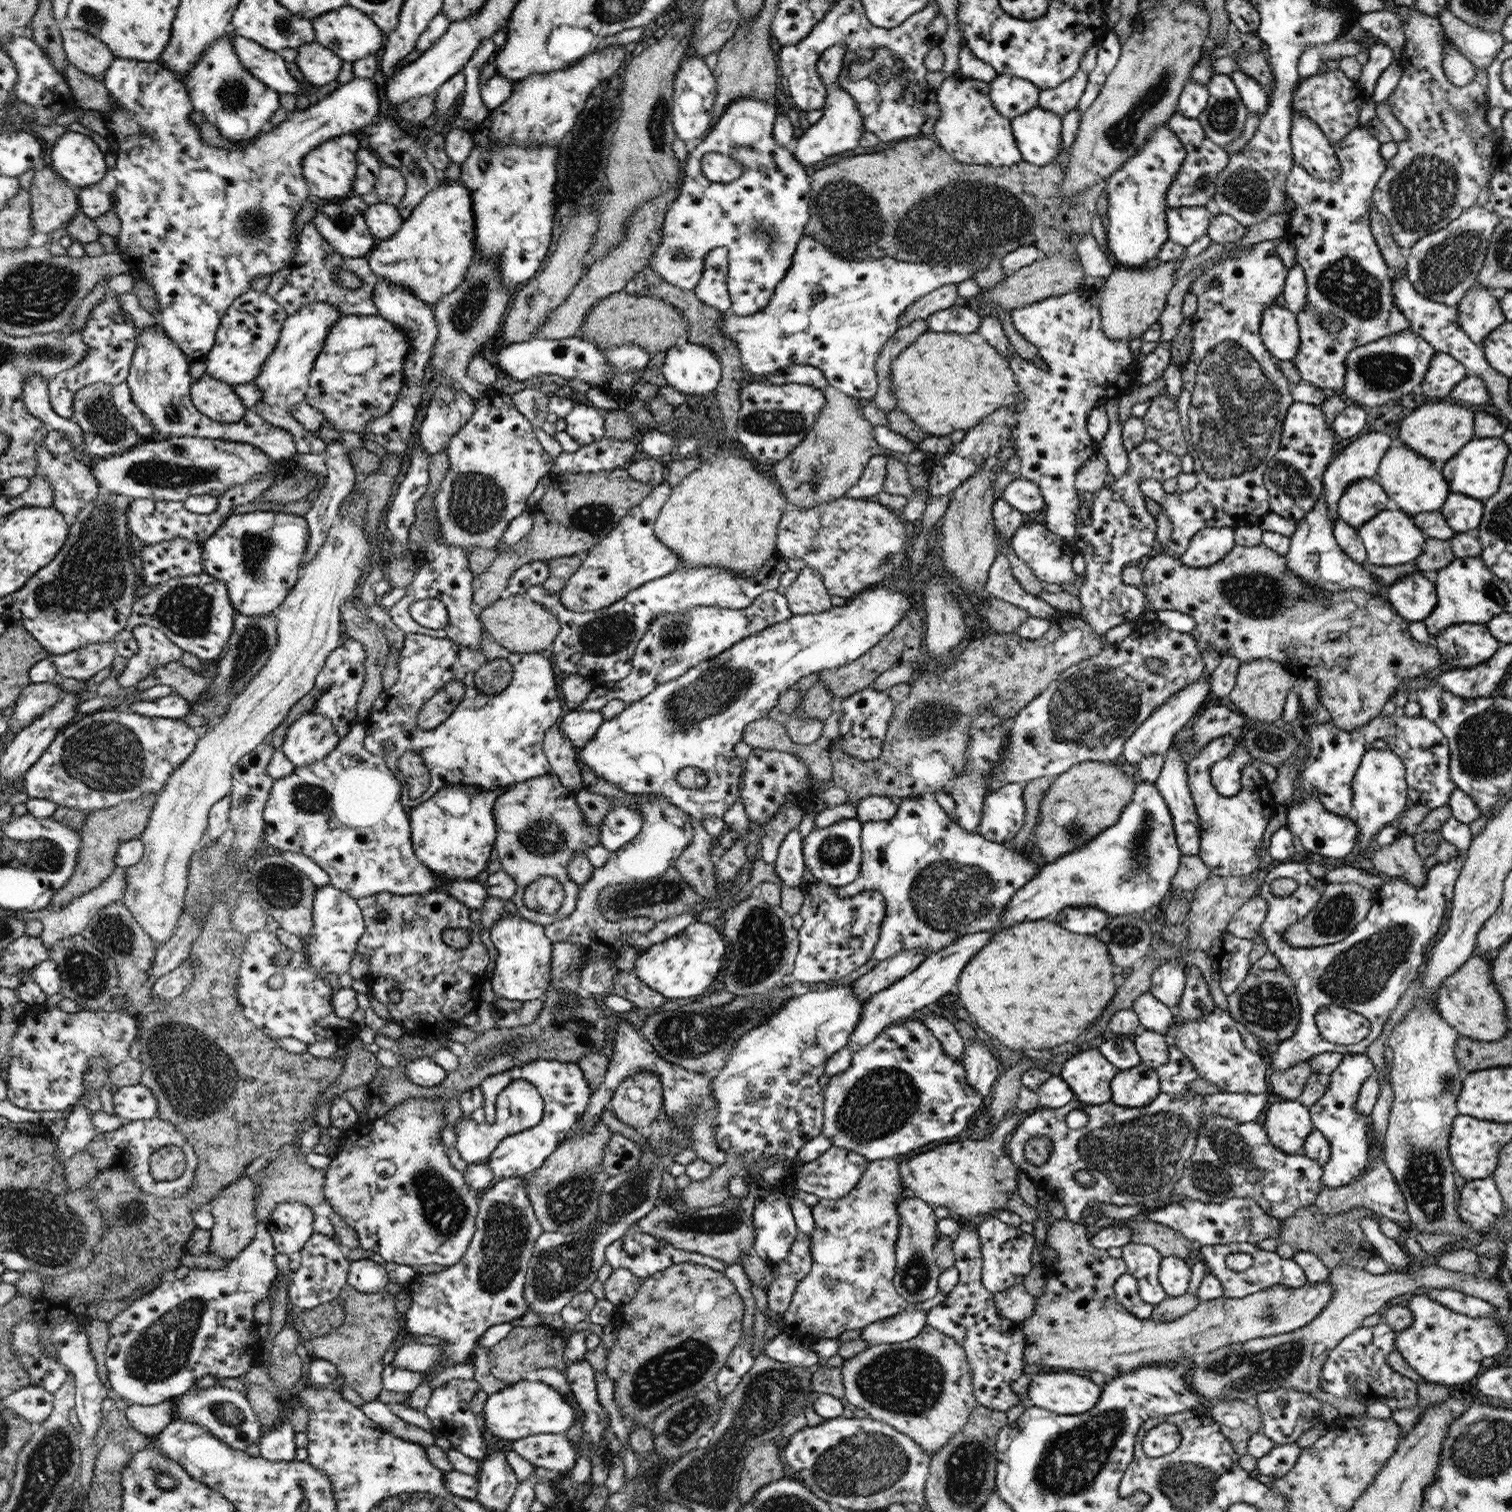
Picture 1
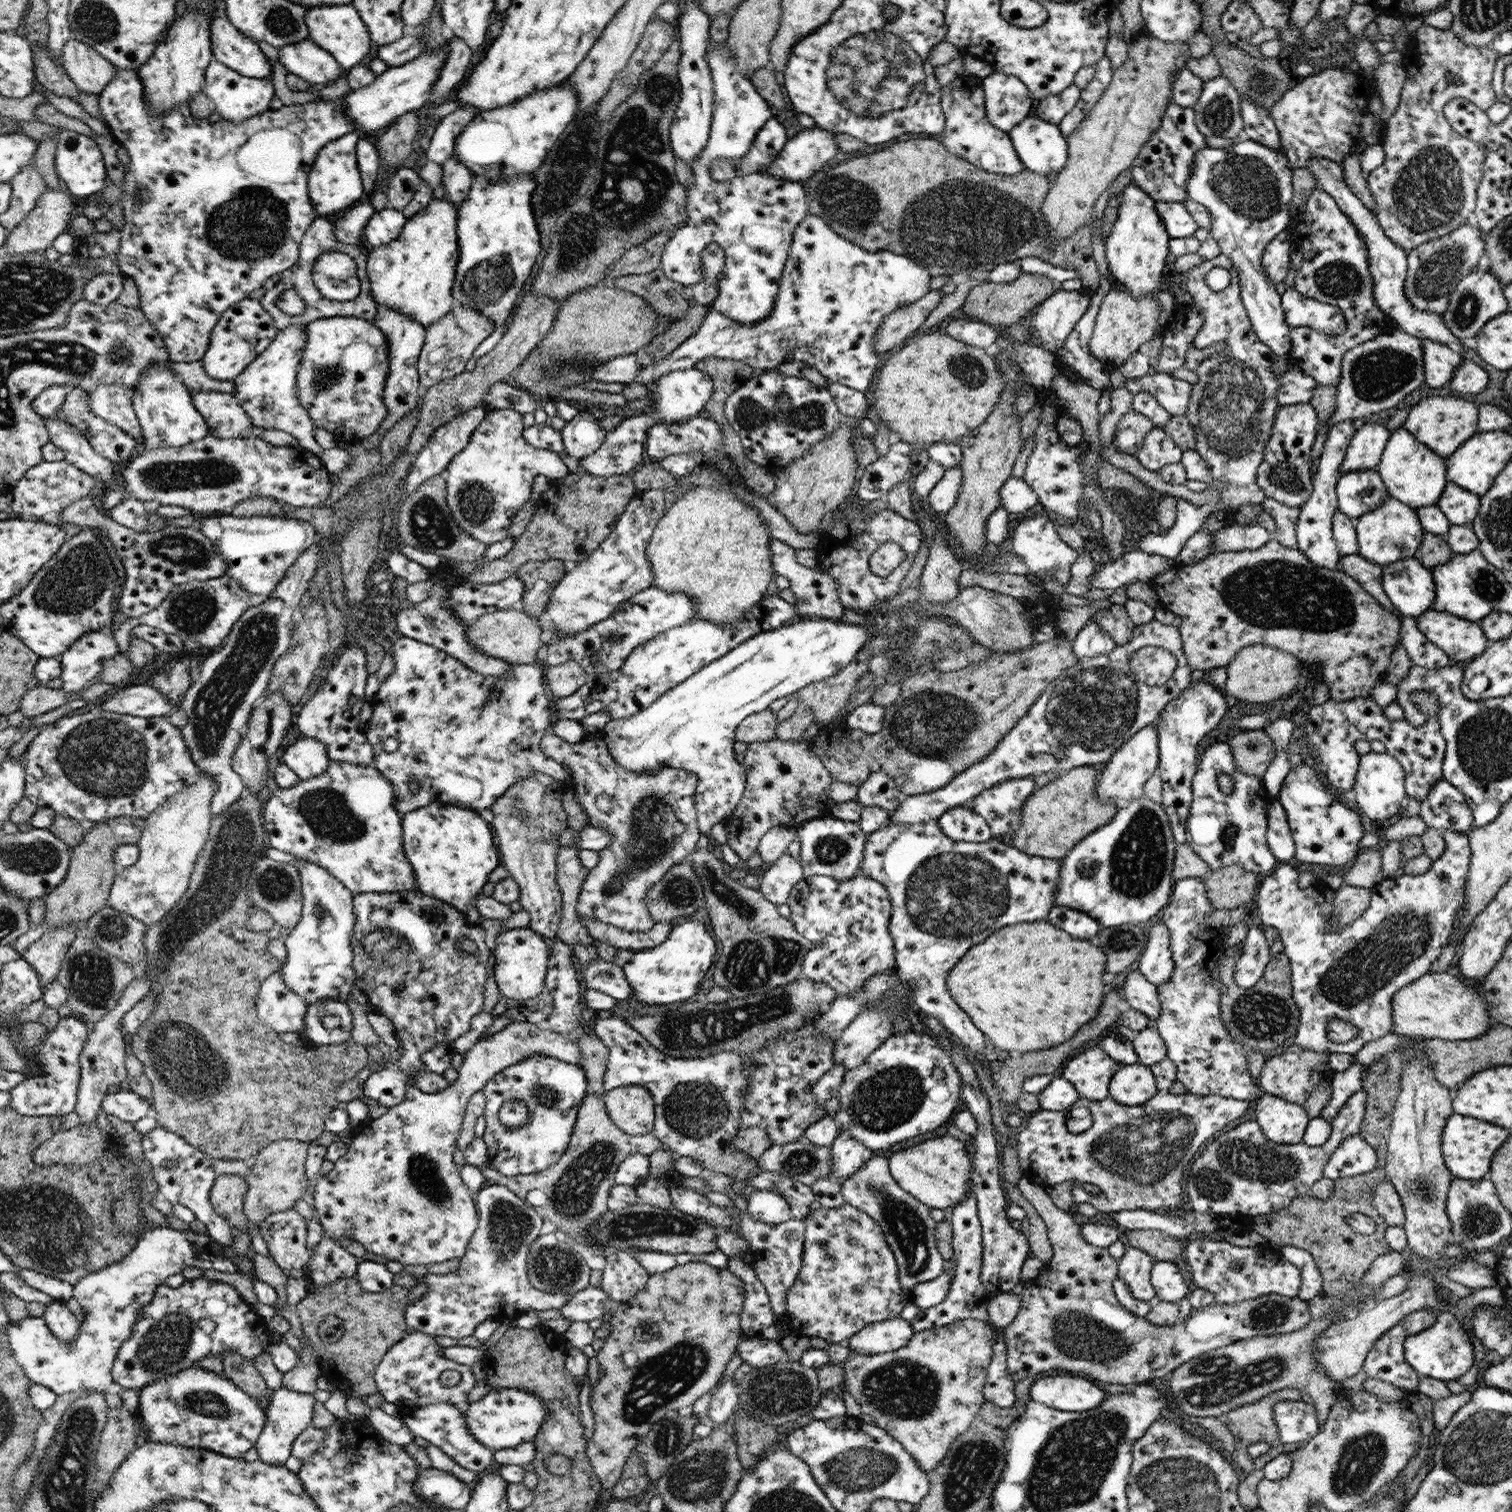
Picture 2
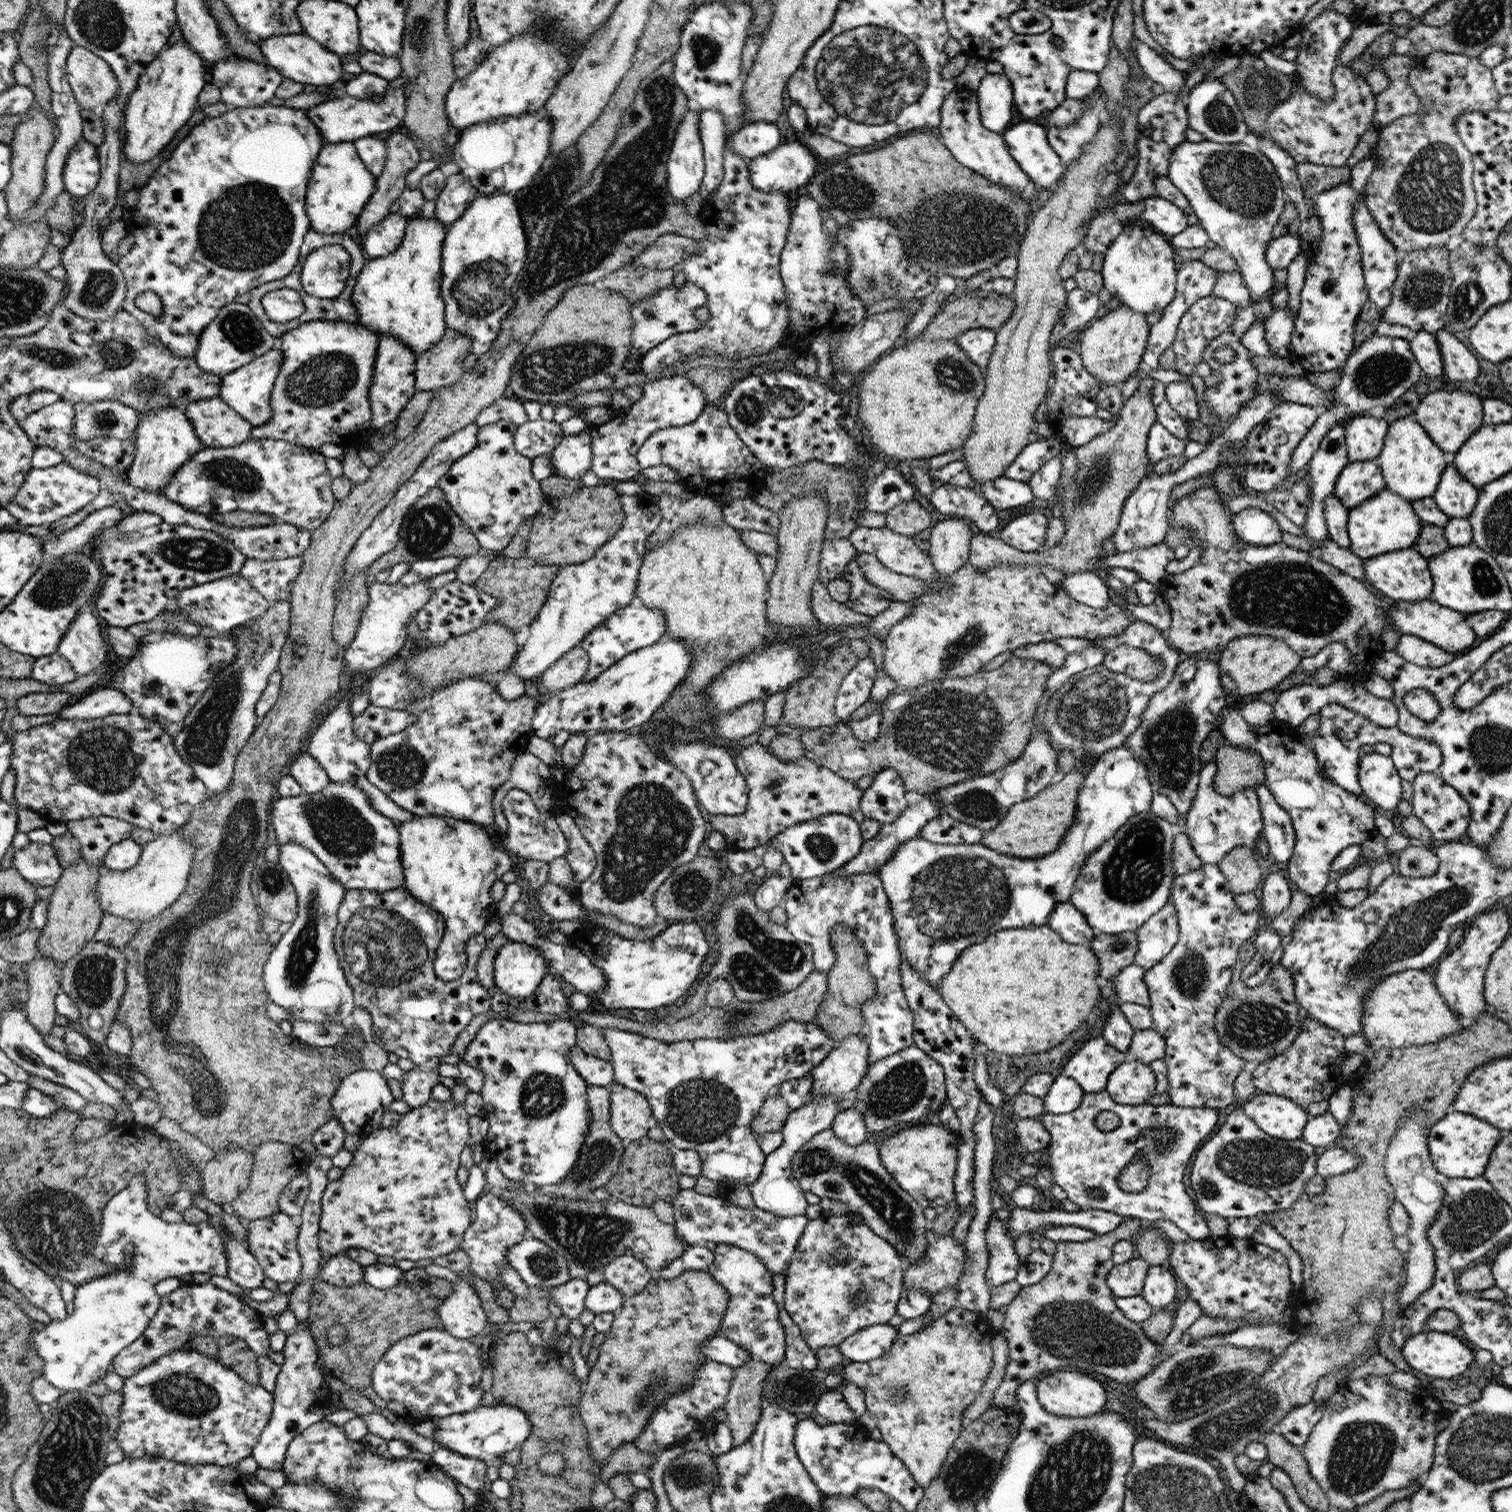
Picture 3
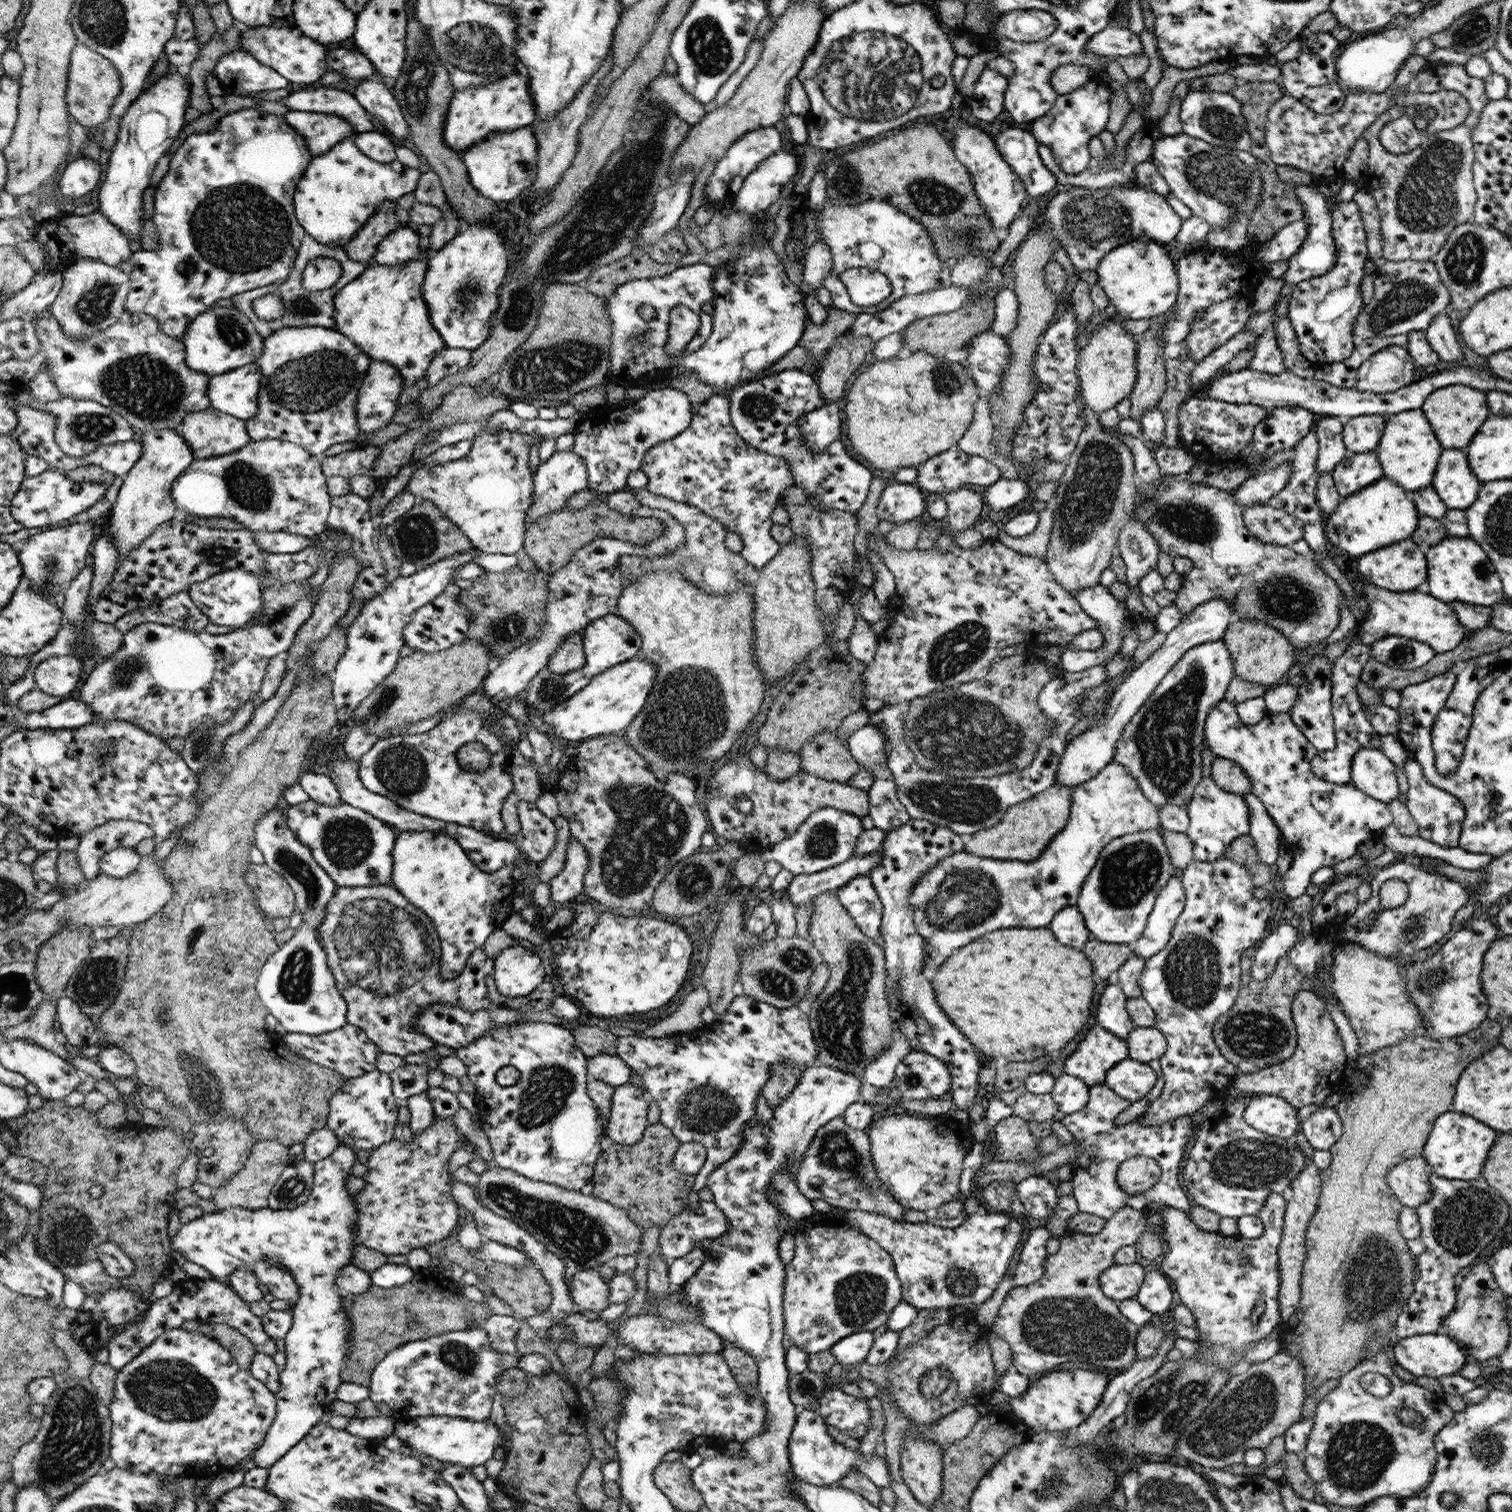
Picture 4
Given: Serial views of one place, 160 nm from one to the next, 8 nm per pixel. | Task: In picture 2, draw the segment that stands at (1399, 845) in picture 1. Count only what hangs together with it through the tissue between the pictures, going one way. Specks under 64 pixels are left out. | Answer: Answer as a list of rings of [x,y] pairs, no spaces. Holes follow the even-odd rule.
[[[1369,848],[1360,851],[1356,856],[1356,862],[1343,876],[1346,885],[1360,888],[1373,889],[1380,884],[1381,876],[1381,851]]]

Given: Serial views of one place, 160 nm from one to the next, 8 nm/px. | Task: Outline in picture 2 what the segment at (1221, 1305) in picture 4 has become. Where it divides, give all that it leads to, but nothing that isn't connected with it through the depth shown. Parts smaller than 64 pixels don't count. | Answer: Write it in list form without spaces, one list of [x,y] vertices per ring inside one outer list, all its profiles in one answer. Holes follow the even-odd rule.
[[[1198,1237],[1190,1239],[1183,1251],[1184,1260],[1188,1262],[1190,1272],[1192,1272],[1192,1287],[1209,1290],[1217,1304],[1236,1304],[1237,1302],[1258,1298],[1265,1294],[1279,1294],[1286,1298],[1294,1298],[1299,1293],[1301,1287],[1300,1269],[1288,1262],[1284,1257],[1276,1254],[1275,1251],[1268,1251],[1267,1246],[1230,1246],[1225,1241],[1209,1241]],[[1232,1264],[1239,1264],[1241,1267],[1236,1270],[1234,1267],[1231,1267]]]

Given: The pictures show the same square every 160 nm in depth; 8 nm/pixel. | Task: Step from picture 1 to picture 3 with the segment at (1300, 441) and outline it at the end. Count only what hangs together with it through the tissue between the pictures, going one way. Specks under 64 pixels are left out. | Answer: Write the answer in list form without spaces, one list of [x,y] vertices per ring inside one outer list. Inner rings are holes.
[[[1282,402],[1276,405],[1259,422],[1244,440],[1245,470],[1240,482],[1256,491],[1274,490],[1276,486],[1286,484],[1289,474],[1289,464],[1294,449],[1312,428],[1319,414],[1316,409],[1305,404]]]

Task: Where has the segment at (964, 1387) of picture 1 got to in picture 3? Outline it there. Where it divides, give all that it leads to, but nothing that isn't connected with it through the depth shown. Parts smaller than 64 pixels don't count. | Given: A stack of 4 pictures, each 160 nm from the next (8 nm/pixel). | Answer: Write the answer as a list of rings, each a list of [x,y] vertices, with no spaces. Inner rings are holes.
[[[954,1306],[934,1324],[909,1335],[900,1335],[890,1350],[880,1358],[868,1362],[851,1362],[844,1367],[845,1383],[851,1383],[863,1392],[867,1410],[878,1421],[881,1438],[891,1451],[906,1465],[912,1478],[924,1489],[940,1474],[952,1443],[964,1428],[962,1415],[981,1395],[982,1387],[993,1367],[992,1339],[997,1330],[988,1325],[985,1315],[972,1313]]]

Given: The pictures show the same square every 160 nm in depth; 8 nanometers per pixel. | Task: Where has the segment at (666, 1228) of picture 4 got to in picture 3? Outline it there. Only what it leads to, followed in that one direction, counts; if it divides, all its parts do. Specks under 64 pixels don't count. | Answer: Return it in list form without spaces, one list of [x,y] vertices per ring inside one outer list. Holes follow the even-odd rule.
[[[684,1189],[671,1202],[673,1206],[675,1234],[685,1246],[695,1246],[706,1242],[718,1245],[728,1244],[754,1253],[772,1274],[786,1273],[791,1256],[796,1250],[798,1239],[808,1224],[806,1215],[790,1217],[776,1216],[760,1207],[742,1208],[722,1200],[720,1196],[704,1196],[694,1189]]]

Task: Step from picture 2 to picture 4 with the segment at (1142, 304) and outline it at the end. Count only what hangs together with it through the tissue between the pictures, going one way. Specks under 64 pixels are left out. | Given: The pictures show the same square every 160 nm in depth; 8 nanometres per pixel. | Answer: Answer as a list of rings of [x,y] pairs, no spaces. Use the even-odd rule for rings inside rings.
[[[1124,318],[1106,319],[1100,324],[1096,335],[1092,335],[1087,345],[1079,352],[1080,360],[1077,364],[1077,377],[1081,384],[1083,402],[1095,413],[1102,413],[1130,396],[1137,379],[1136,353],[1137,342],[1134,337],[1124,331]]]

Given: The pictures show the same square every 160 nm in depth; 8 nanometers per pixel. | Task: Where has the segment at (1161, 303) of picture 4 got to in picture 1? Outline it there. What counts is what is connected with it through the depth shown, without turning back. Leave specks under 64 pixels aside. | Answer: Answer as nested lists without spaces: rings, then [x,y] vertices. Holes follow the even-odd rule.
[[[1167,124],[1155,126],[1148,143],[1106,180],[1105,189],[1109,194],[1107,248],[1119,264],[1130,269],[1145,267],[1148,260],[1157,258],[1160,249],[1169,240],[1166,195],[1186,157],[1186,149]]]

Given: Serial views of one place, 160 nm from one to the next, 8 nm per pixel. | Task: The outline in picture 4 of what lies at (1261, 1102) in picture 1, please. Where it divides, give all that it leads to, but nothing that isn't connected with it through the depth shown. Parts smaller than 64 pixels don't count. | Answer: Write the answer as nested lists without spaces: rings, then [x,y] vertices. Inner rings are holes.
[[[1104,1083],[1100,1084],[1100,1086],[1092,1086],[1089,1088],[1088,1105],[1084,1106],[1084,1109],[1066,1116],[1059,1115],[1057,1118],[1072,1133],[1074,1140],[1081,1144],[1081,1152],[1068,1163],[1072,1166],[1072,1179],[1070,1181],[1074,1185],[1073,1196],[1078,1204],[1079,1212],[1095,1214],[1100,1218],[1104,1218],[1106,1221],[1117,1210],[1126,1206],[1143,1212],[1146,1216],[1158,1213],[1164,1207],[1177,1208],[1190,1214],[1190,1203],[1188,1203],[1186,1192],[1180,1188],[1180,1184],[1178,1183],[1178,1172],[1180,1172],[1180,1162],[1184,1158],[1186,1142],[1188,1142],[1188,1138],[1192,1138],[1192,1119],[1190,1119],[1190,1116],[1185,1115],[1170,1122],[1163,1122],[1162,1124],[1152,1126],[1151,1124],[1141,1124],[1139,1121],[1142,1116],[1140,1116],[1128,1124],[1116,1126],[1114,1124],[1115,1118],[1131,1105],[1131,1102],[1121,1098],[1118,1094],[1114,1094]],[[1136,1156],[1148,1156],[1157,1160],[1158,1167],[1161,1169],[1161,1178],[1152,1189],[1143,1190],[1138,1194],[1128,1194],[1116,1182],[1117,1171],[1120,1165],[1122,1165],[1122,1162]]]

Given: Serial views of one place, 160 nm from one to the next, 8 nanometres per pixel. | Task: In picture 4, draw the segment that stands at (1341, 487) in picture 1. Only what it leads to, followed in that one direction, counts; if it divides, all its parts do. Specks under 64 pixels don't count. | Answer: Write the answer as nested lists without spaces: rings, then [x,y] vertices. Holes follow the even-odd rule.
[[[1360,415],[1343,423],[1343,441],[1351,453],[1375,452],[1386,419],[1380,415]]]

